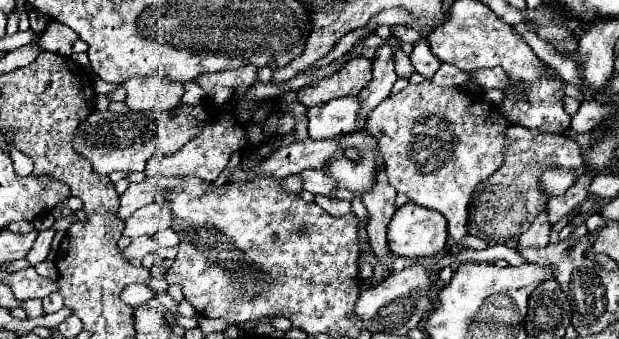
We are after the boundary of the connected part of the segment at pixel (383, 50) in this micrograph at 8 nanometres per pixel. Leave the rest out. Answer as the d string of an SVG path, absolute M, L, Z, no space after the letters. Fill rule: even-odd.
M391 27L391 35L387 39L385 45L381 45L375 51L373 57L373 79L371 83L365 87L365 91L359 93L361 99L361 117L359 121L365 123L367 113L371 113L385 97L389 97L393 83L397 81L397 73L395 73L395 49L399 47L401 41L397 41L397 37L393 35L393 27Z

